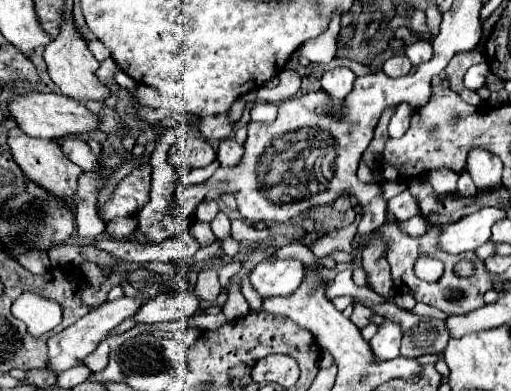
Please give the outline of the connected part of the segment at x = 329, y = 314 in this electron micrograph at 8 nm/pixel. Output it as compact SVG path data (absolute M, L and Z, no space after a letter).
M319 268L307 270L301 286L289 298L263 300L261 310L263 312L271 312L271 314L281 314L285 318L291 318L295 324L299 324L301 328L309 330L315 336L317 344L345 344L345 346L367 344L361 338L361 330L355 328L349 318L343 318L343 314L333 306L333 302L327 296L327 290L311 290L311 286L315 286L315 278L323 278L321 272L319 272Z

